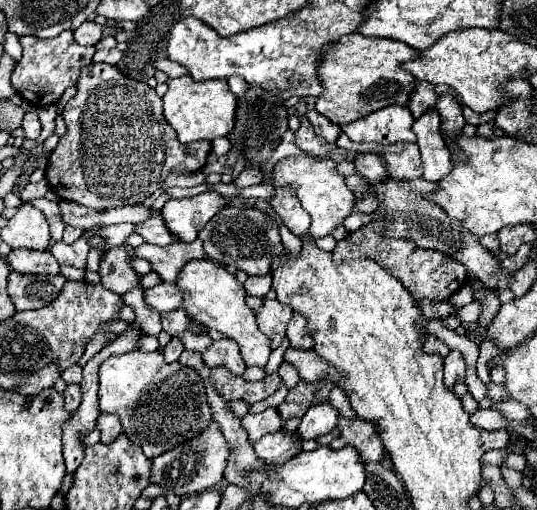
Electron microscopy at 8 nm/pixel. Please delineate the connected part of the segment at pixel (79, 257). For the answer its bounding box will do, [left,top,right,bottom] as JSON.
[51,236,89,268]

